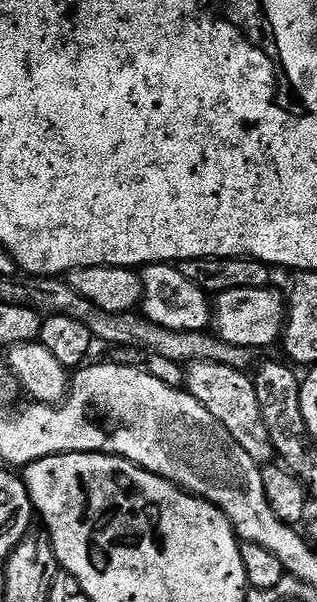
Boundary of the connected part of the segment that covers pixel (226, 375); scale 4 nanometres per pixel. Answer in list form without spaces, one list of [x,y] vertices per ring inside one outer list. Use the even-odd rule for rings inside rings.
[[[196,361],[186,366],[185,389],[202,403],[205,411],[213,415],[213,419],[222,423],[225,431],[229,431],[229,435],[233,435],[233,439],[237,439],[237,443],[241,443],[245,451],[249,451],[254,461],[263,463],[272,456],[269,431],[265,431],[265,423],[261,421],[261,407],[257,403],[255,382],[244,370],[221,367],[221,363]]]

